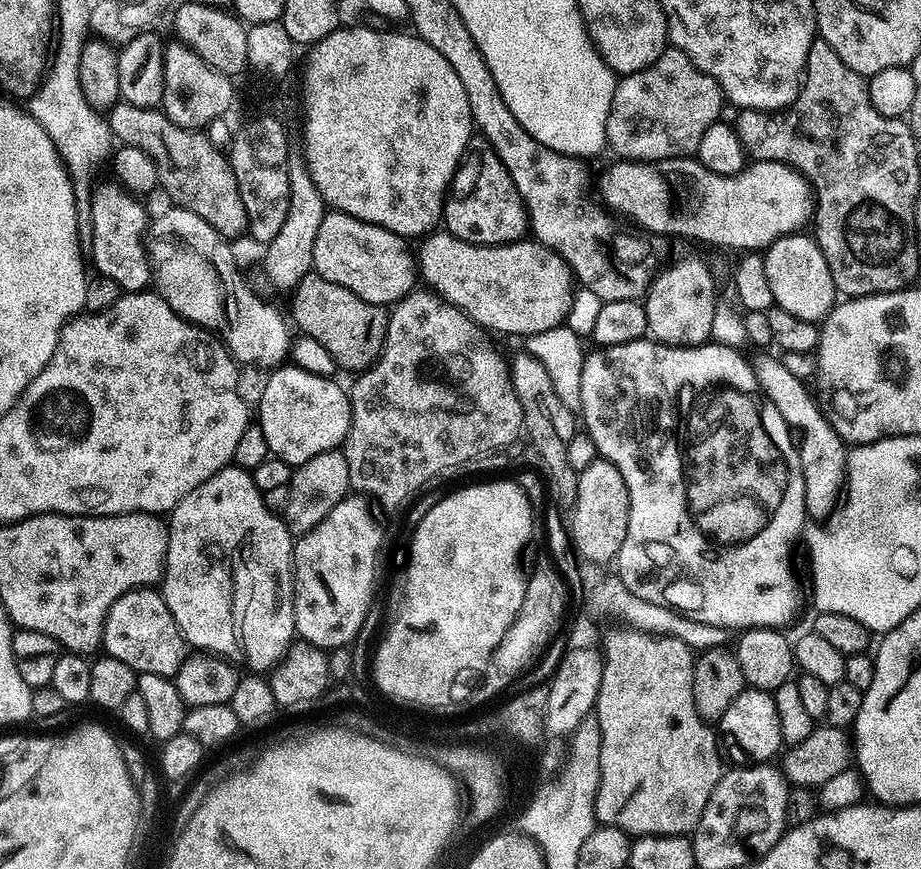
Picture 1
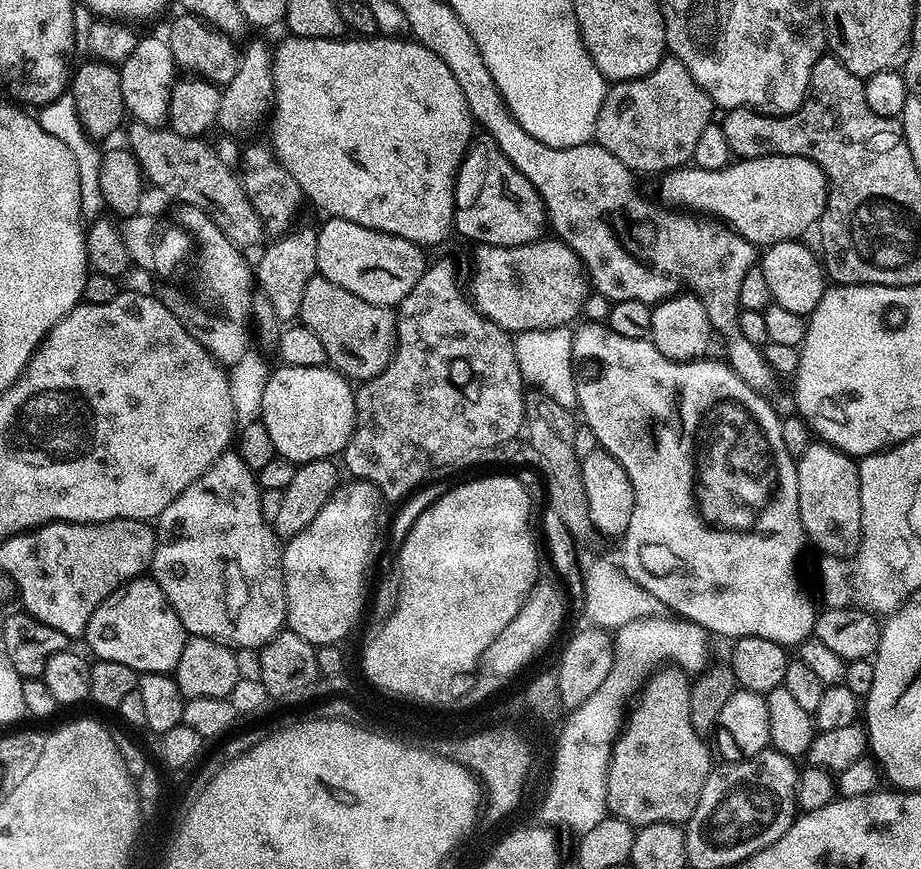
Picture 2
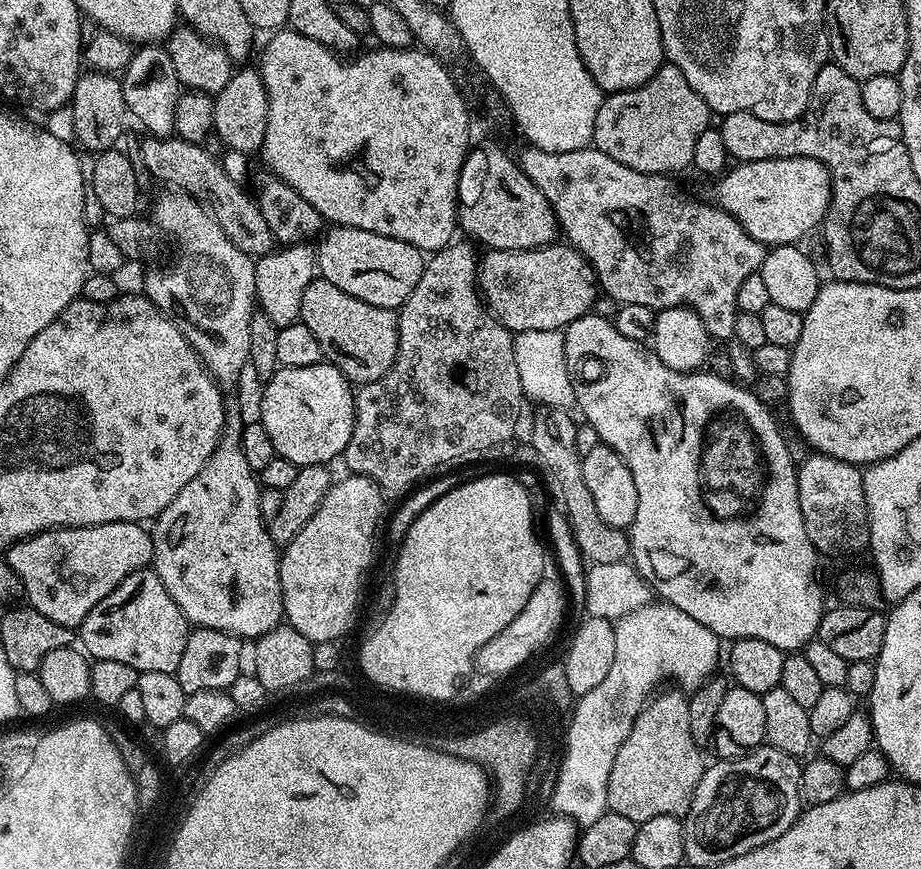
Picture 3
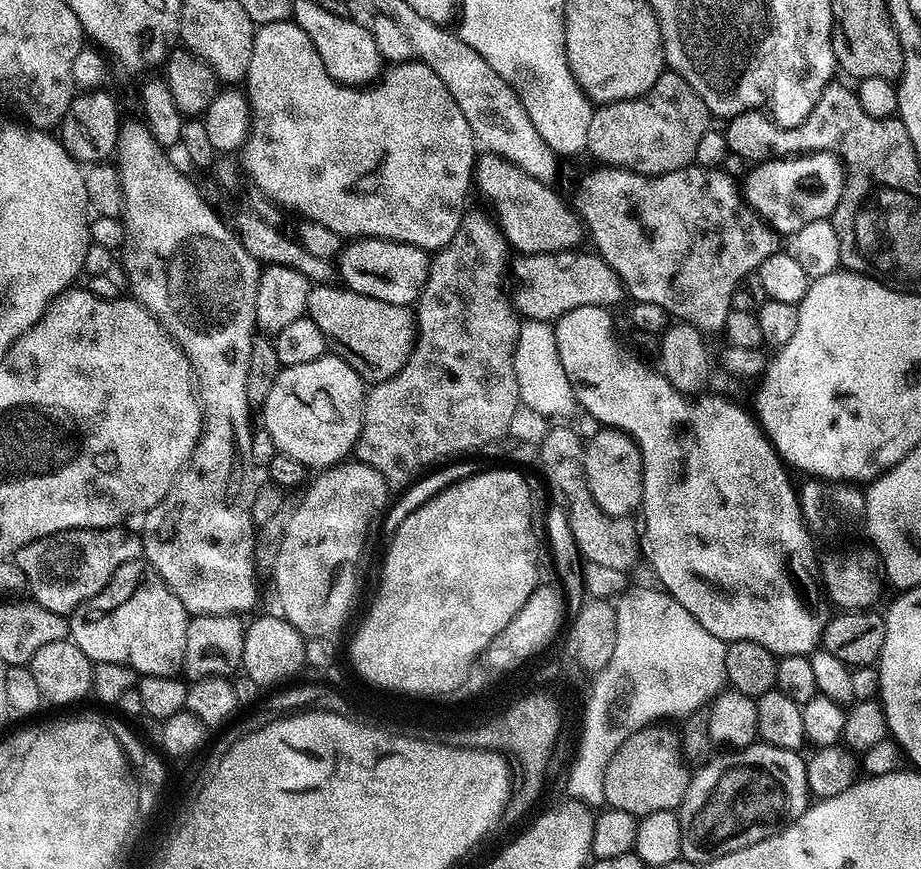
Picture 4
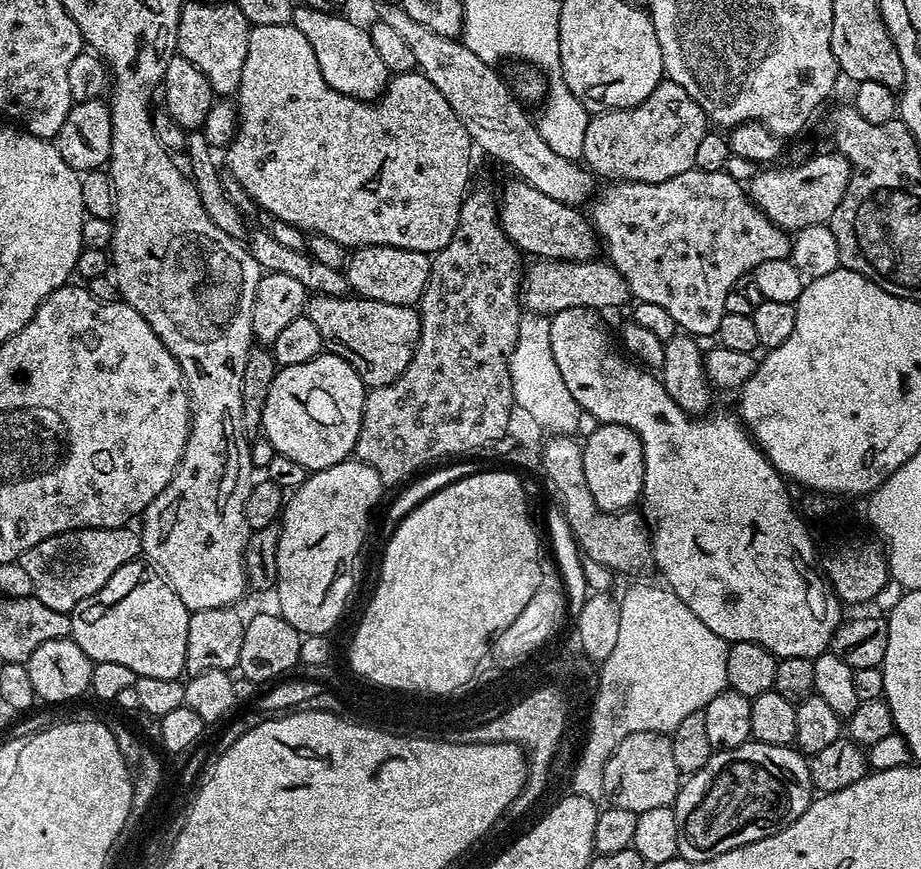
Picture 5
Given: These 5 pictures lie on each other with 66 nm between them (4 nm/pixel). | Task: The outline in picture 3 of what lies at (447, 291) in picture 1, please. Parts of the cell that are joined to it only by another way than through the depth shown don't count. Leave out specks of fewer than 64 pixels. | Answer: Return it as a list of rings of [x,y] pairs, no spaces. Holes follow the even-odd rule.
[[[553,242],[544,248],[517,252],[488,250],[478,260],[478,287],[491,315],[509,332],[563,330],[570,322],[589,315],[598,296],[596,272],[575,247]]]

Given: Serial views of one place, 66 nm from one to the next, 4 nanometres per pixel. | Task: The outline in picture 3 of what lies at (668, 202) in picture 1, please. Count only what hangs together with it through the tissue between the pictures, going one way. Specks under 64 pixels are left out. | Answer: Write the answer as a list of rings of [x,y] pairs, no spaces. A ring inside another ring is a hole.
[[[782,156],[778,160],[740,162],[735,167],[715,181],[714,200],[744,227],[750,238],[765,246],[796,244],[807,232],[823,225],[832,200],[832,179],[822,162],[805,156]]]

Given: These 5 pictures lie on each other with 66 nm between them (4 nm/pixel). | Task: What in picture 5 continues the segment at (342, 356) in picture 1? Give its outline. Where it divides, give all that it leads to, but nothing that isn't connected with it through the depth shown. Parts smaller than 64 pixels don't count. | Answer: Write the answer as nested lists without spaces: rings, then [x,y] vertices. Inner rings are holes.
[[[313,295],[306,304],[306,314],[314,326],[322,334],[322,338],[333,349],[339,350],[344,359],[354,371],[360,375],[360,381],[365,389],[381,388],[387,384],[393,384],[400,375],[410,366],[410,362],[416,353],[416,347],[420,342],[420,330],[422,321],[420,313],[415,307],[407,304],[391,304],[390,302],[378,302],[357,298],[355,295],[324,296]]]

